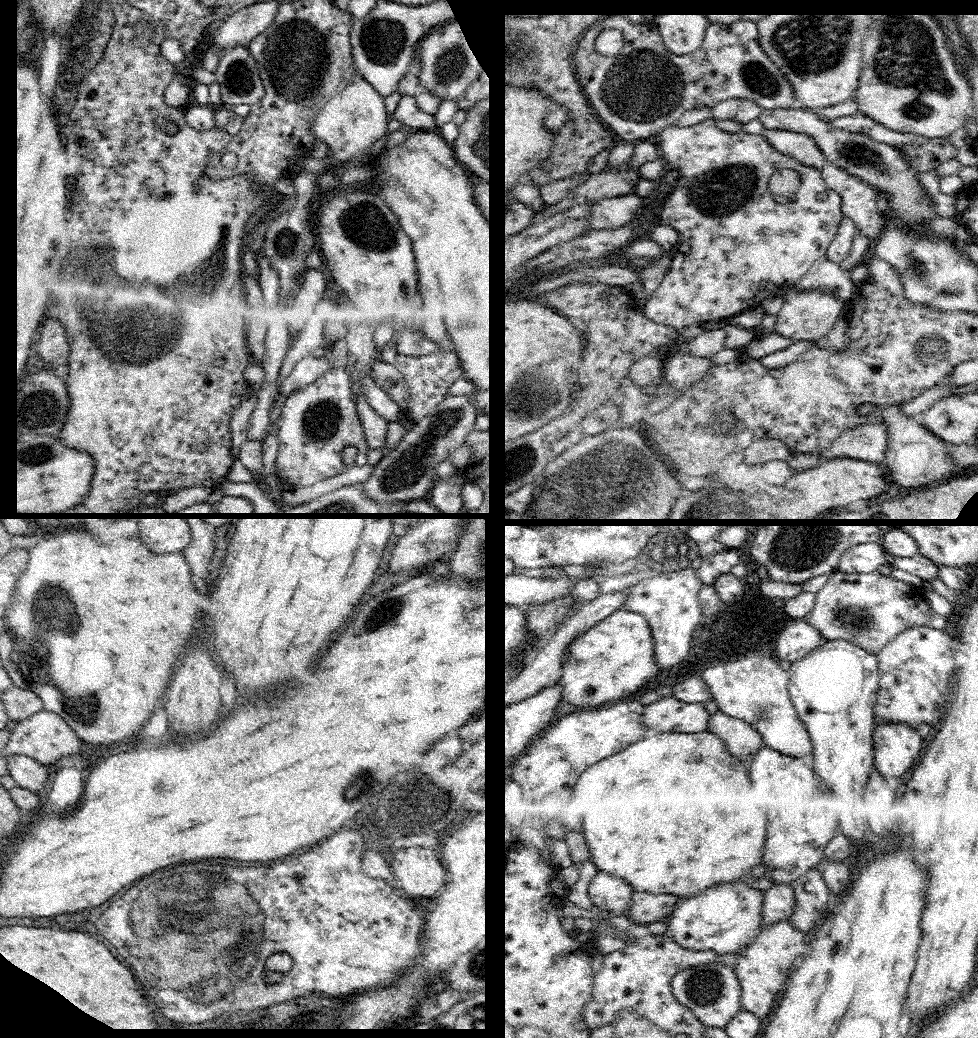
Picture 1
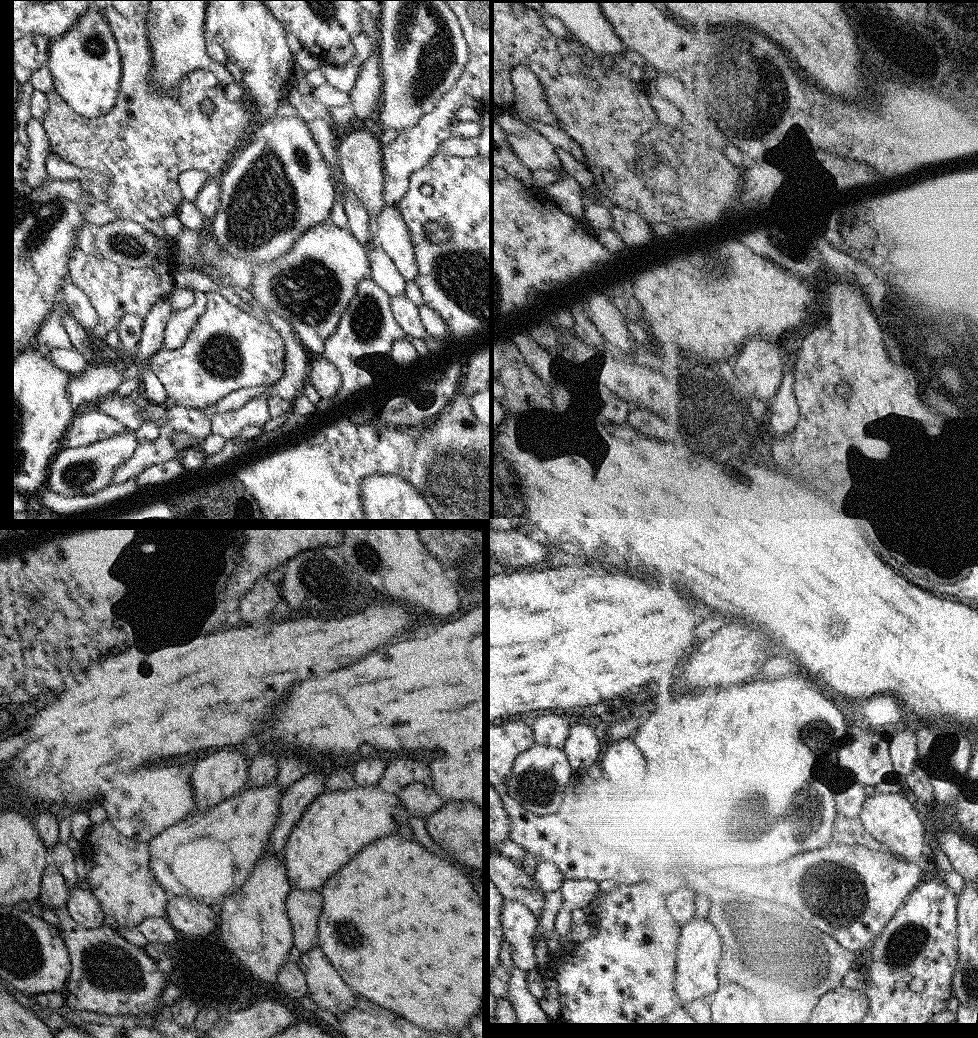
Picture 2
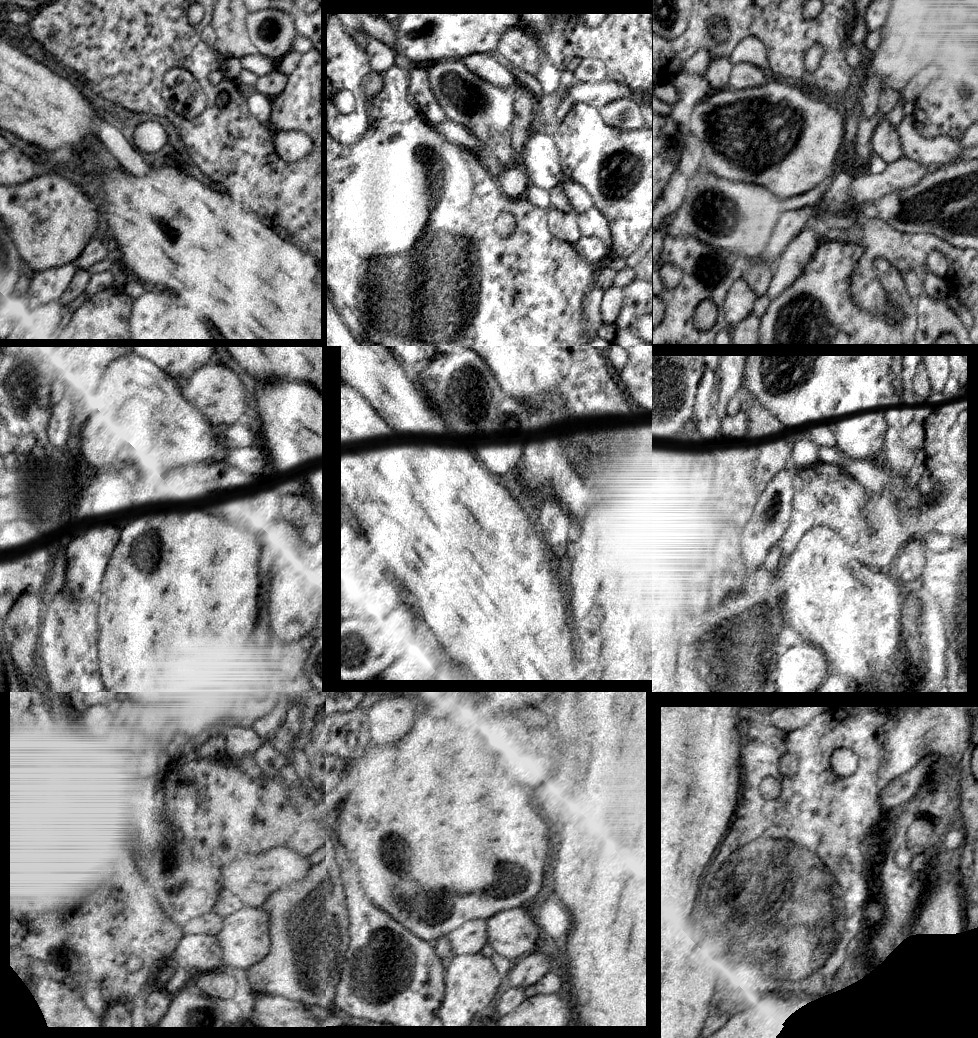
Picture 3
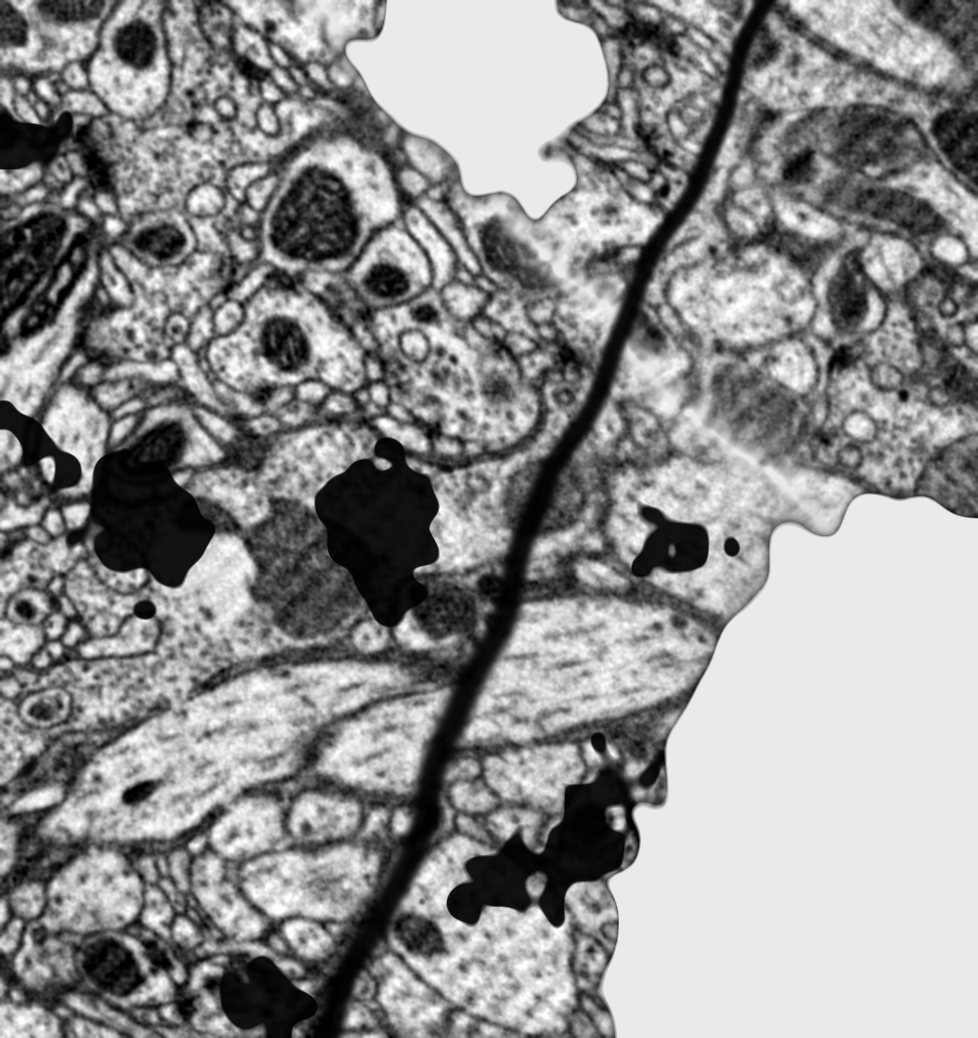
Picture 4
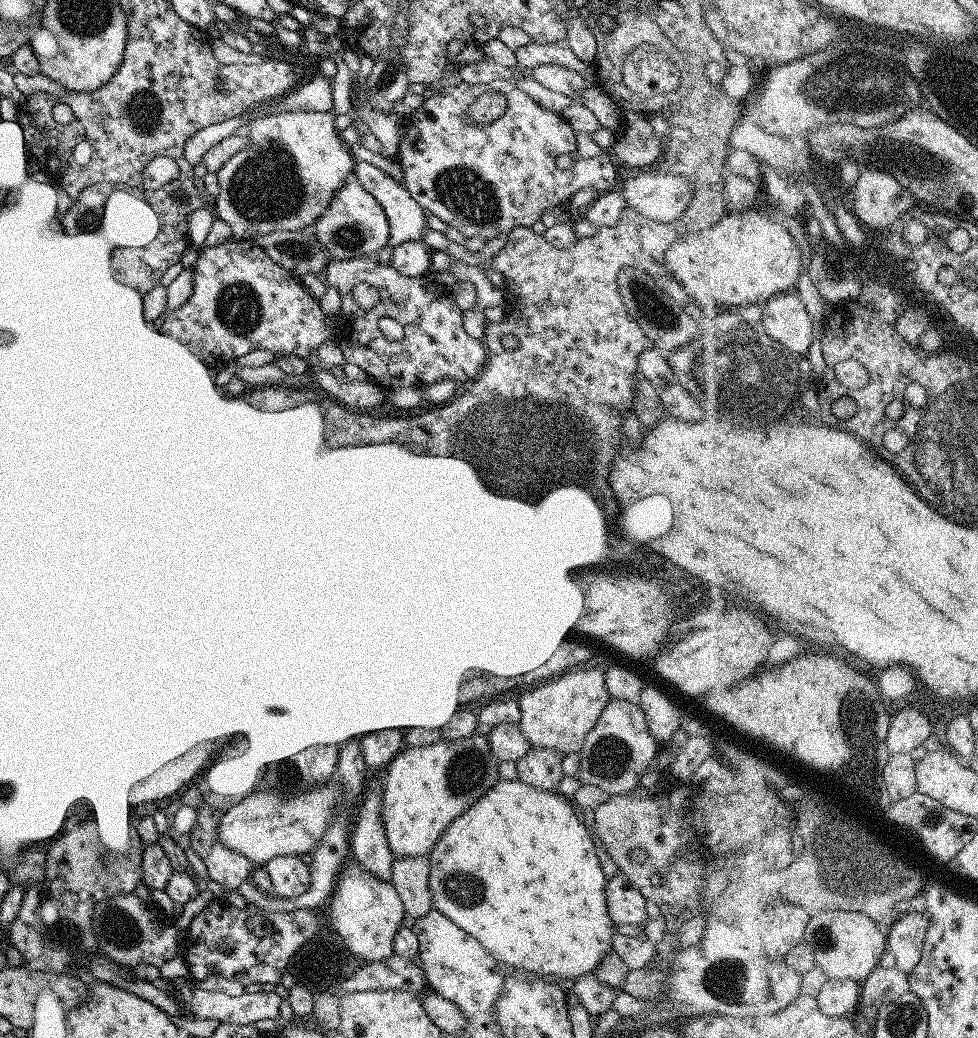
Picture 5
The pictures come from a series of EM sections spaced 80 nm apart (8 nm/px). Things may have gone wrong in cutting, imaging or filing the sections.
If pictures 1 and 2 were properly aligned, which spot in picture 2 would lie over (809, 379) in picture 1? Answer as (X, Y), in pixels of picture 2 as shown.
(577, 106)

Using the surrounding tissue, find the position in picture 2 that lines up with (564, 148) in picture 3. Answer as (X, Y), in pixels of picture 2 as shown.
(184, 397)

